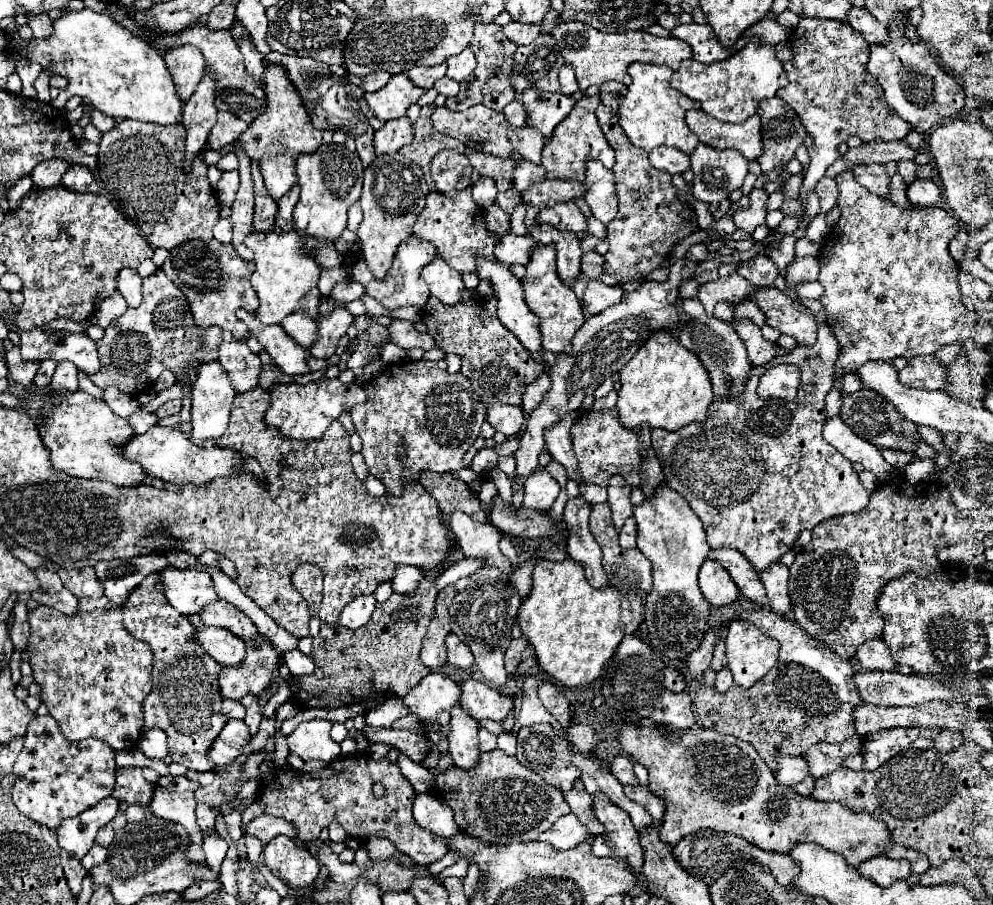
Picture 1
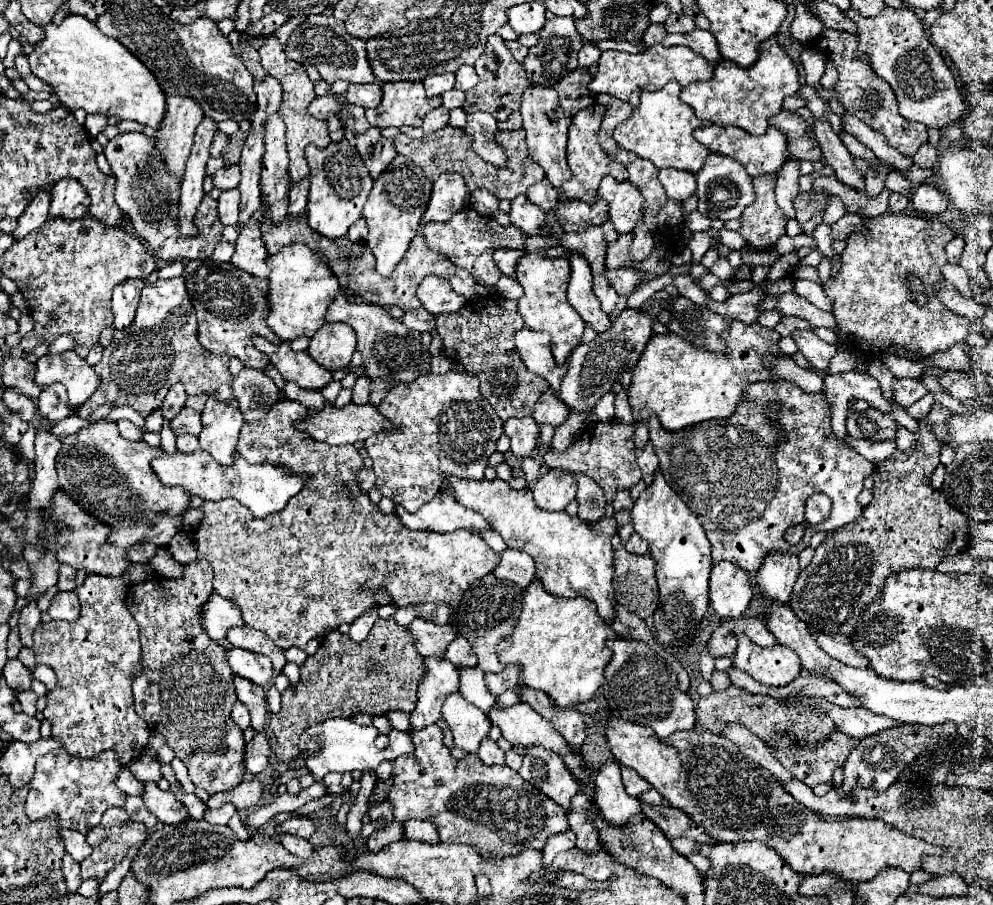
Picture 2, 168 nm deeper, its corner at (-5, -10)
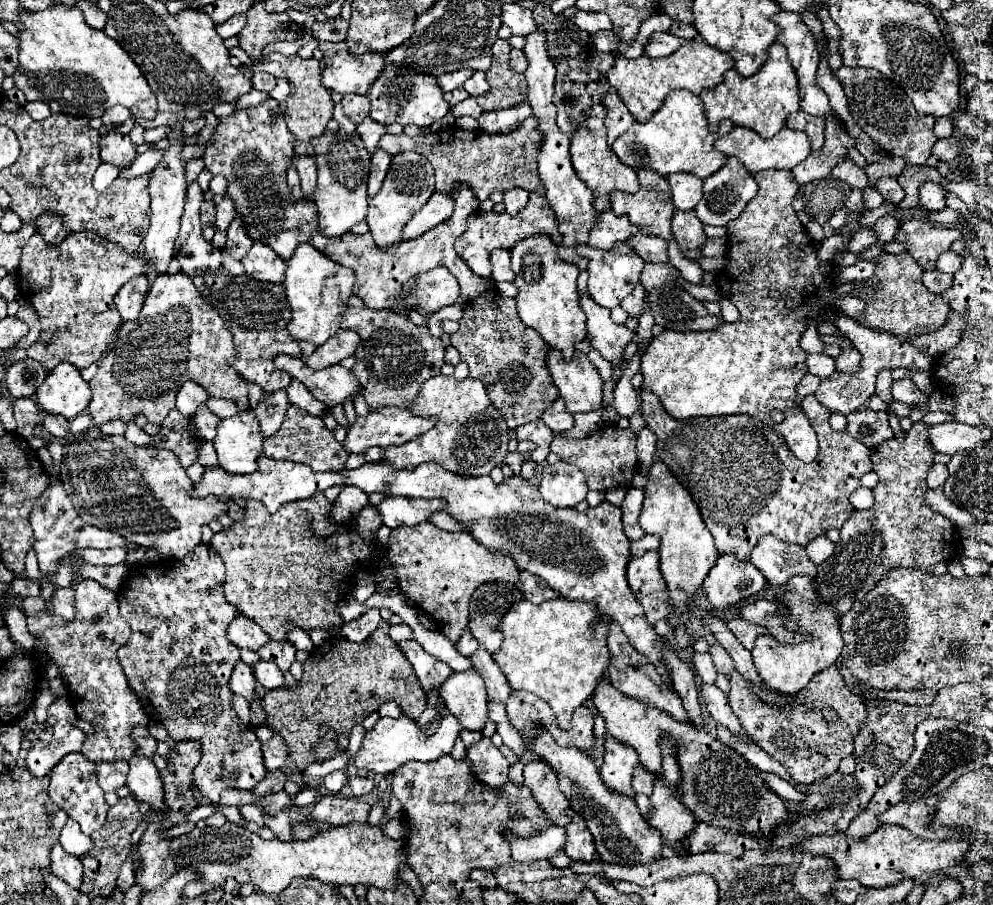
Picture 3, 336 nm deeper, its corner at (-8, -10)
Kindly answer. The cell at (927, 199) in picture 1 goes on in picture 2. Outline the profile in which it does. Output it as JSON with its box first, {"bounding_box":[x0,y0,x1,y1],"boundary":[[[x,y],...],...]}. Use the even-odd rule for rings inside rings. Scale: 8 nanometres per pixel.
{"bounding_box":[912,184,948,214],"boundary":[[[920,184],[912,194],[912,206],[916,212],[924,214],[942,214],[948,206],[944,194],[932,184]]]}

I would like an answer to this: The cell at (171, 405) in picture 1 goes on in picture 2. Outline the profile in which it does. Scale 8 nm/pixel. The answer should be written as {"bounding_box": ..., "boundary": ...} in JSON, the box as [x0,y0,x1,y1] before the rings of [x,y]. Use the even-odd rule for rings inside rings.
{"bounding_box":[170,408,202,436],"boundary":[[[184,408],[172,422],[170,422],[170,428],[174,430],[176,436],[180,434],[194,434],[198,436],[200,430],[202,430],[202,422],[200,422],[200,414],[192,408]]]}

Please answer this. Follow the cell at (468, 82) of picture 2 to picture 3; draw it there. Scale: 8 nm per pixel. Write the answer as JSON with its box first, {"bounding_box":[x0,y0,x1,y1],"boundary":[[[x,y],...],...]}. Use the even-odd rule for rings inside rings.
{"bounding_box":[463,72,489,96],"boundary":[[[475,72],[475,74],[463,84],[463,88],[465,88],[471,96],[479,96],[479,94],[483,94],[483,92],[489,90],[489,84],[485,82],[485,74],[483,74],[483,72]]]}

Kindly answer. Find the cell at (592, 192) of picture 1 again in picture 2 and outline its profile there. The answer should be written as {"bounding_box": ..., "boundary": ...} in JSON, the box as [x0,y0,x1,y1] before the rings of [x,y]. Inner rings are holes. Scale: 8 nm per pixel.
{"bounding_box":[598,176,644,234],"boundary":[[[606,176],[600,182],[598,194],[610,204],[610,222],[620,234],[632,232],[638,220],[642,220],[644,196],[634,184],[616,182],[612,176]]]}

